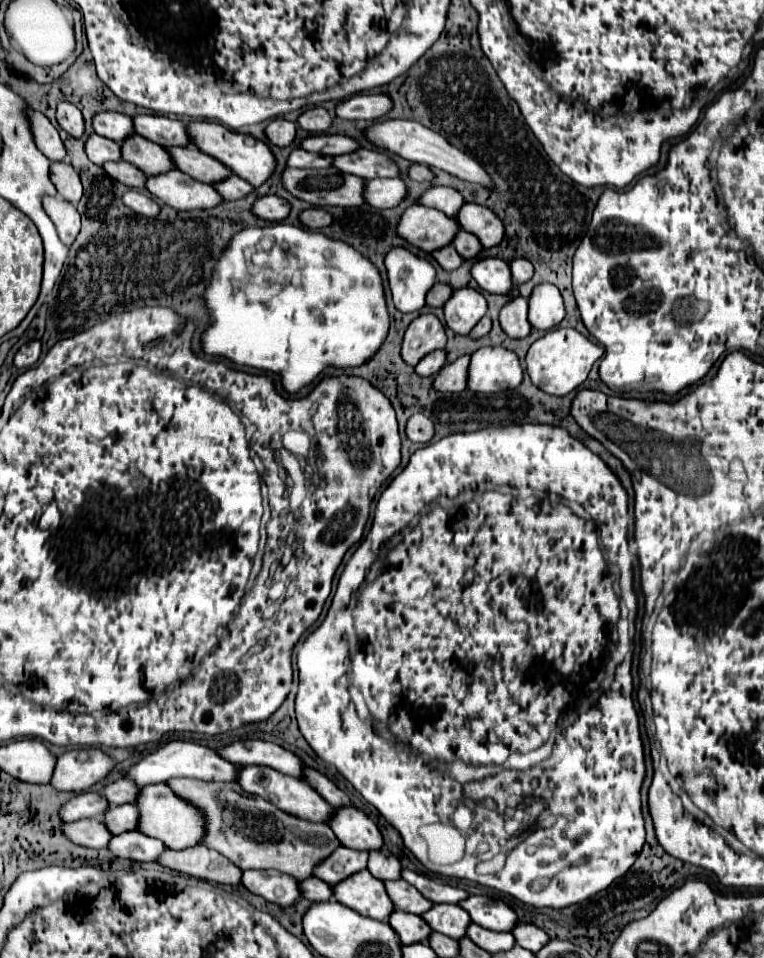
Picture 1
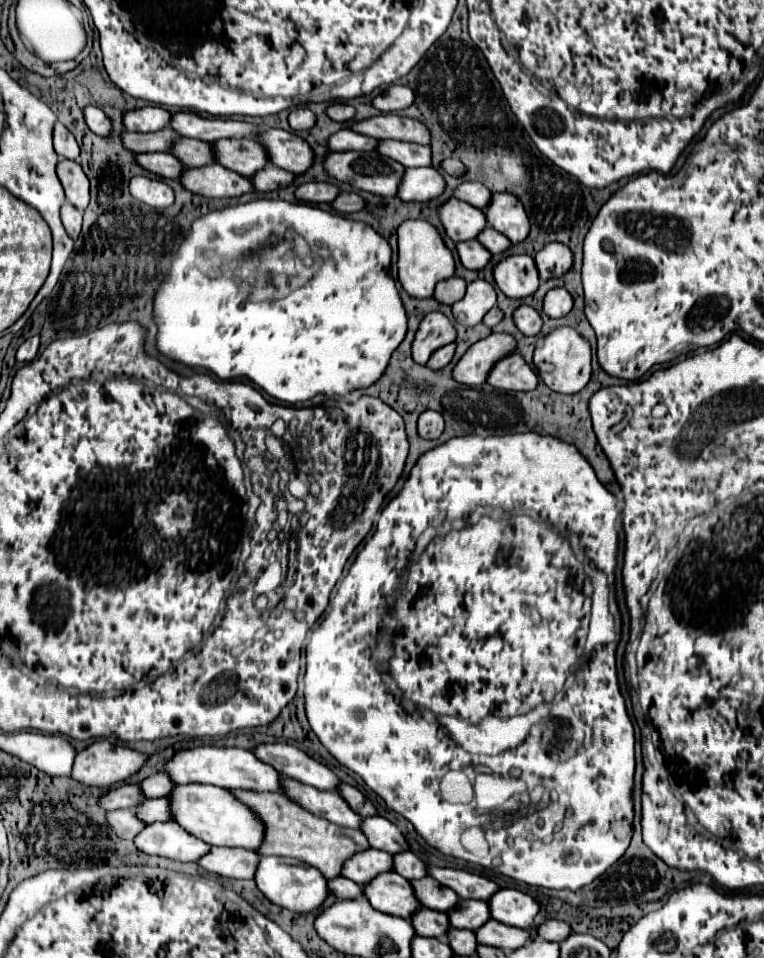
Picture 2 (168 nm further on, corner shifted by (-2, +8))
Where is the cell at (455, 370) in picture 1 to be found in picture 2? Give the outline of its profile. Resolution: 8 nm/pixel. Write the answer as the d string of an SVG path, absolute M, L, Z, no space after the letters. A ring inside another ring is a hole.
M492 333L476 341L454 367L454 379L464 385L478 385L488 379L488 371L498 359L516 353L516 339L508 333Z

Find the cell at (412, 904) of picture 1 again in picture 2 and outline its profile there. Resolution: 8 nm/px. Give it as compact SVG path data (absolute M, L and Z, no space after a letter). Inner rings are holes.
M424 877L418 881L412 881L412 887L424 907L436 909L436 911L450 911L450 907L456 907L460 897L454 889L442 887L436 879Z

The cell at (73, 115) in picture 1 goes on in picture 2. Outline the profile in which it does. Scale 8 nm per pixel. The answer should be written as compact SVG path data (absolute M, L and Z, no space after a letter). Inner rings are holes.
M88 105L88 107L84 109L84 119L86 119L88 127L90 127L96 135L100 135L100 137L110 137L110 133L112 133L112 121L110 121L110 117L108 117L100 107Z

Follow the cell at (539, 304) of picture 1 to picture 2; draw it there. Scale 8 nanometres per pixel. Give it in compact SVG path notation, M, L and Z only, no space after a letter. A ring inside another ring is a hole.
M552 289L546 299L544 299L544 313L548 317L564 317L572 311L572 305L574 305L574 299L572 295L566 291L566 289Z

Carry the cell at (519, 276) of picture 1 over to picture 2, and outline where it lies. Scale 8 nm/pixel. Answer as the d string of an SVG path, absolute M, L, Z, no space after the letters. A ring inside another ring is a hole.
M550 243L534 255L534 261L538 265L540 279L548 281L552 277L566 275L566 271L570 271L574 265L574 255L564 243Z

